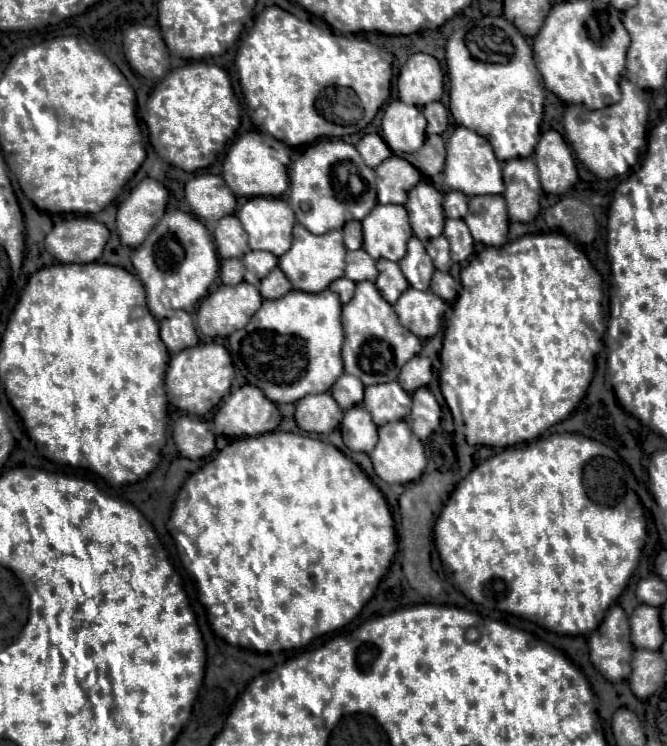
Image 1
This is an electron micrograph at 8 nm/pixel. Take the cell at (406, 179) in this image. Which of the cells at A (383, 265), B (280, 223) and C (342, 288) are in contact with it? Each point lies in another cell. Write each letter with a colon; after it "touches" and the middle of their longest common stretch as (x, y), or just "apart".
A: apart
B: apart
C: apart

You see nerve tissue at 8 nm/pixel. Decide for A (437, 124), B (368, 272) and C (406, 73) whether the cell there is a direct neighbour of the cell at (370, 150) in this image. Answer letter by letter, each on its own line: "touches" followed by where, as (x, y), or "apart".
A: apart
B: apart
C: apart

